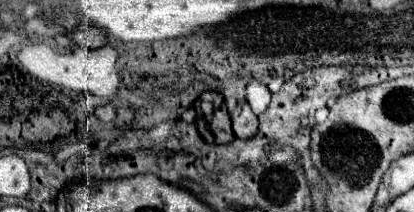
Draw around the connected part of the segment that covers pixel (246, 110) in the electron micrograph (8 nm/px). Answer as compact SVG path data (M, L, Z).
M238 103L232 111L232 127L234 135L240 139L248 139L258 131L258 117L250 109L248 103Z

